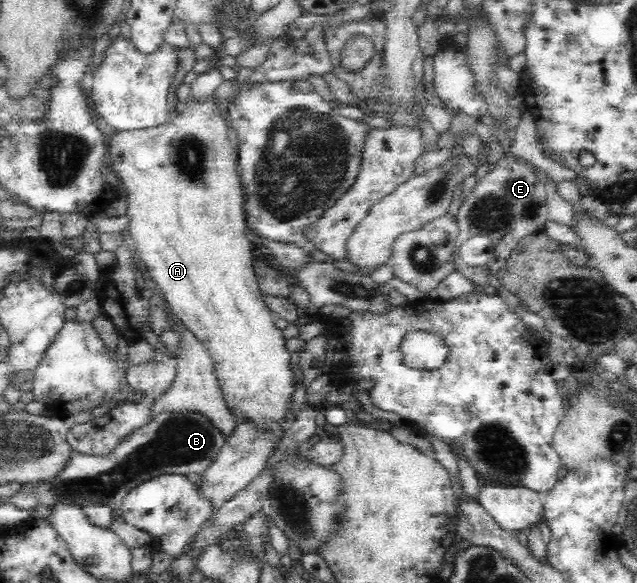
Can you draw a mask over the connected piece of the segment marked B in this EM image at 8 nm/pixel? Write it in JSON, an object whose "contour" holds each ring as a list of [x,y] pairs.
{"contour":[[[173,411],[153,415],[149,423],[137,426],[128,434],[125,434],[119,443],[108,454],[86,454],[79,450],[71,450],[67,461],[64,463],[61,471],[47,481],[32,482],[33,497],[39,505],[55,507],[62,503],[63,505],[74,505],[74,507],[83,507],[84,504],[93,503],[95,505],[104,505],[110,511],[117,511],[122,506],[124,497],[135,489],[137,485],[150,481],[152,478],[167,473],[175,473],[187,476],[189,474],[198,474],[205,471],[211,460],[219,453],[219,449],[224,446],[226,441],[225,434],[217,428],[212,419],[202,413],[193,411]]]}

